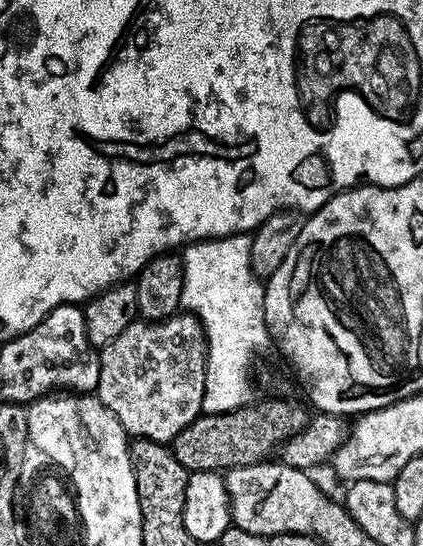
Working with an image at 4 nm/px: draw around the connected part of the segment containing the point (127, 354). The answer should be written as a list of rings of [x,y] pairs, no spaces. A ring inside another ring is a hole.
[[[192,313],[168,317],[166,321],[150,323],[138,319],[111,343],[100,350],[101,366],[95,396],[110,409],[133,439],[172,443],[196,417],[202,416],[201,404],[209,359],[205,343],[205,328]]]

